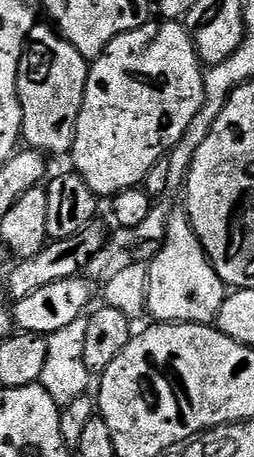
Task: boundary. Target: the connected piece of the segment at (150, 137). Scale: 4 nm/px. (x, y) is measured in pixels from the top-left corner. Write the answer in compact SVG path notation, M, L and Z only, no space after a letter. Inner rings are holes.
M150 20L142 28L126 32L122 36L118 36L114 40L110 40L110 44L106 48L106 52L102 52L102 56L98 56L89 65L88 79L86 80L86 92L84 93L84 103L82 104L82 112L78 116L78 128L76 129L76 139L72 145L72 153L70 161L73 162L75 173L82 176L82 180L86 180L86 184L90 184L90 188L101 199L108 200L113 196L123 192L123 190L135 190L145 181L147 174L160 158L165 157L173 148L179 147L179 142L186 138L190 124L194 120L194 116L198 116L200 109L204 107L204 76L206 70L202 65L196 45L192 39L192 31L183 21L180 20Z

